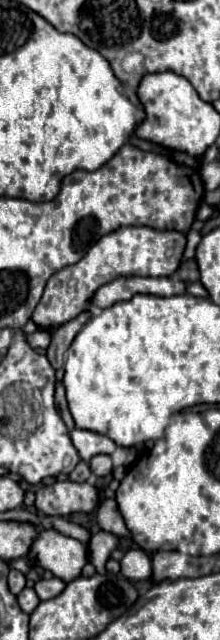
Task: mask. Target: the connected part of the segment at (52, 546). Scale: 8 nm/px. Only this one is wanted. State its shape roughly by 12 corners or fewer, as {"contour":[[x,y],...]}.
{"contour":[[55,528],[37,532],[27,562],[71,582],[87,548]]}

